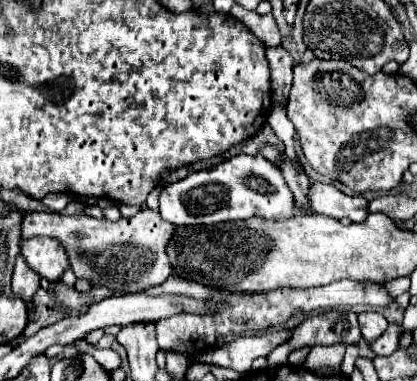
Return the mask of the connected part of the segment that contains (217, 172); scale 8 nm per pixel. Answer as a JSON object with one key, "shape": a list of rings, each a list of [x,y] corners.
{"shape":[[[238,155],[218,163],[214,169],[190,173],[170,183],[160,193],[160,215],[172,225],[214,225],[260,215],[264,219],[284,219],[294,215],[294,197],[276,165],[262,155]]]}

